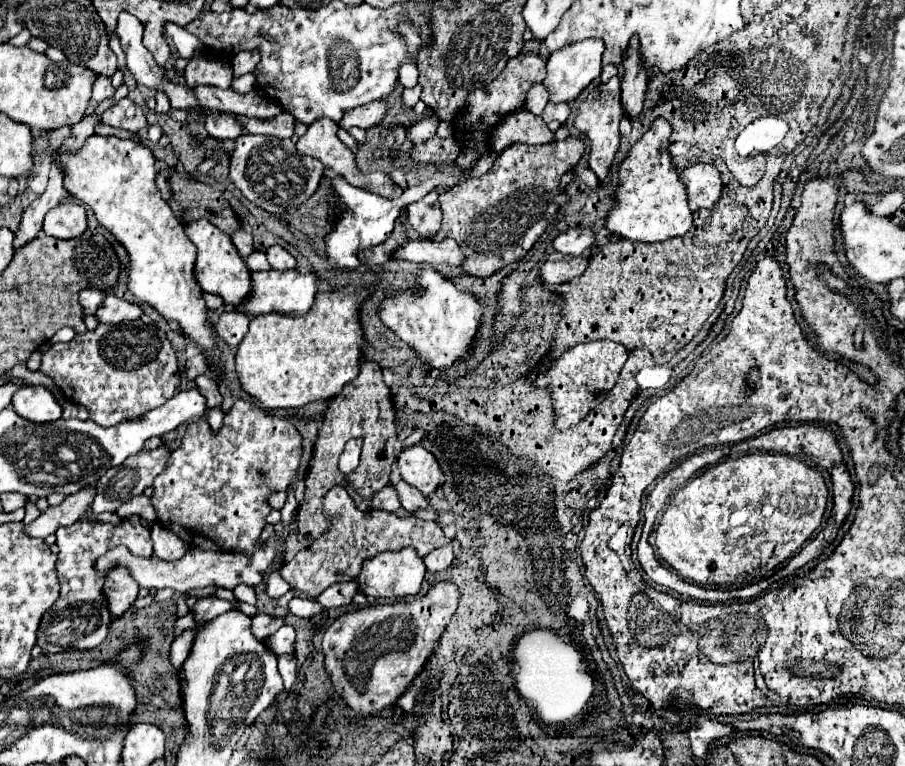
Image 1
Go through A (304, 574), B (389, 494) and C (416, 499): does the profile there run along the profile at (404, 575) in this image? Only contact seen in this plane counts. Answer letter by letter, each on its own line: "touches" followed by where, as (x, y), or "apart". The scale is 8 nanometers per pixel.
A: touches (386, 551)
B: apart
C: apart

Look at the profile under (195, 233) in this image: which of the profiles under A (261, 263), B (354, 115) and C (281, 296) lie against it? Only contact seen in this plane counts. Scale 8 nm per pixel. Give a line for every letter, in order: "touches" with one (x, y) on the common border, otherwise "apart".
A: touches (247, 266)
B: apart
C: touches (249, 294)

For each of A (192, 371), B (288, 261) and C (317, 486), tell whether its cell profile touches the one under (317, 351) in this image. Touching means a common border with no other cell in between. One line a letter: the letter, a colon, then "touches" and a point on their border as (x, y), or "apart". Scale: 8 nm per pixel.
A: apart
B: apart
C: touches (348, 381)

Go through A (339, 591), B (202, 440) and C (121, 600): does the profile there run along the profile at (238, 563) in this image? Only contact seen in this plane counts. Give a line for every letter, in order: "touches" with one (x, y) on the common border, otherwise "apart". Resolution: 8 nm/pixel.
A: apart
B: touches (225, 551)
C: touches (129, 571)

